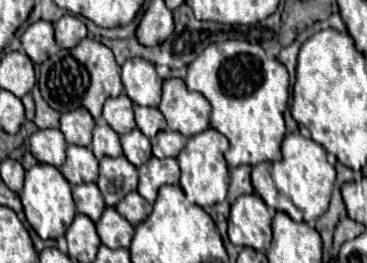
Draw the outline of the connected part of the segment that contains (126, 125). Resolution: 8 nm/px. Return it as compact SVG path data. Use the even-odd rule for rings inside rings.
M119 94L115 98L109 98L103 106L103 120L117 132L127 134L135 128L133 120L133 102L127 94Z

